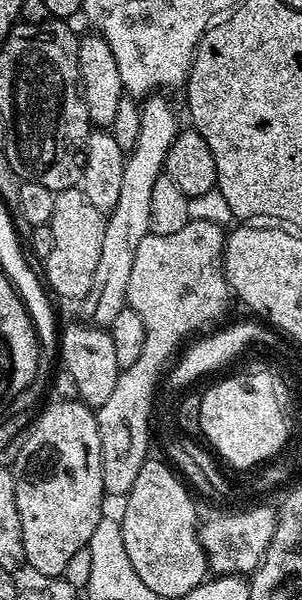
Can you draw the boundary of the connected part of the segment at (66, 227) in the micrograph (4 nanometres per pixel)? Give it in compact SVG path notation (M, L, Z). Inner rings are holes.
M76 186L56 192L55 209L49 222L50 255L45 258L43 275L48 288L65 299L84 300L91 289L91 280L99 263L105 232L105 215ZM56 292L56 293L55 293Z

